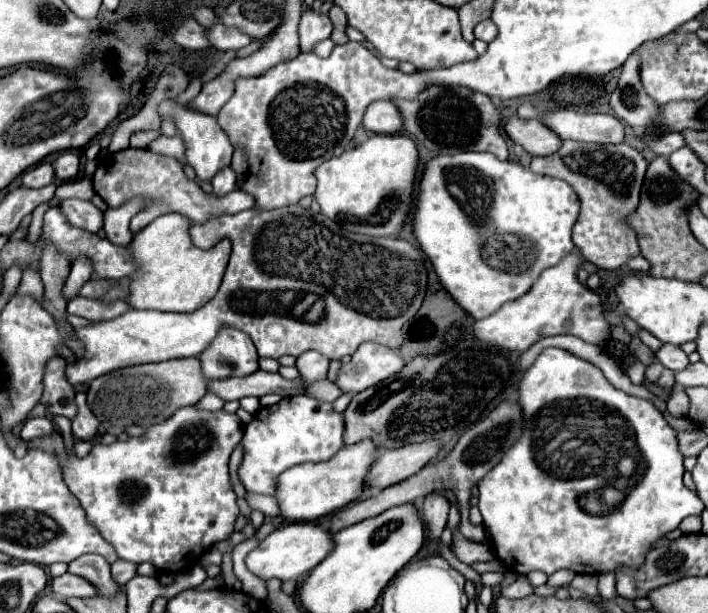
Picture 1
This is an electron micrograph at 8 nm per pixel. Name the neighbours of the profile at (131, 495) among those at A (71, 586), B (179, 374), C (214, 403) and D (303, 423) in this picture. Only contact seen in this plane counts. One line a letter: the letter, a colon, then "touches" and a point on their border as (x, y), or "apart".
A: apart
B: touches (170, 416)
C: touches (206, 409)
D: touches (241, 434)

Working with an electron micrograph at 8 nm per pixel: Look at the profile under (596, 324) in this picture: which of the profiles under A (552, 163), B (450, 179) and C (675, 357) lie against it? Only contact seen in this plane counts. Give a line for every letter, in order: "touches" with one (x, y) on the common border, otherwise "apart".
A: touches (581, 253)
B: touches (527, 290)
C: apart

